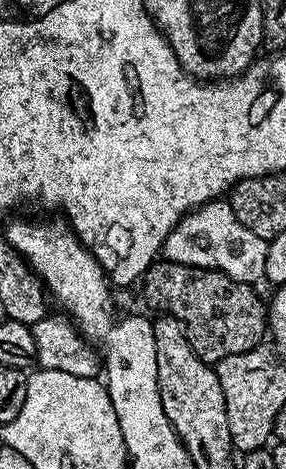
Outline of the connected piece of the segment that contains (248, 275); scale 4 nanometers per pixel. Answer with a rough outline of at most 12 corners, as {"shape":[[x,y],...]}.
{"shape":[[229,200],[185,213],[164,239],[172,263],[257,286],[267,238]]}

